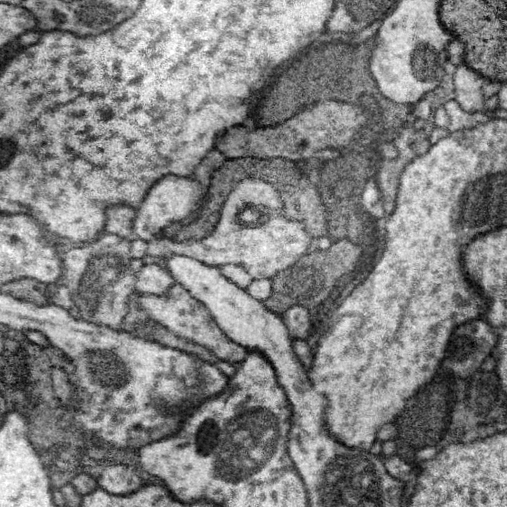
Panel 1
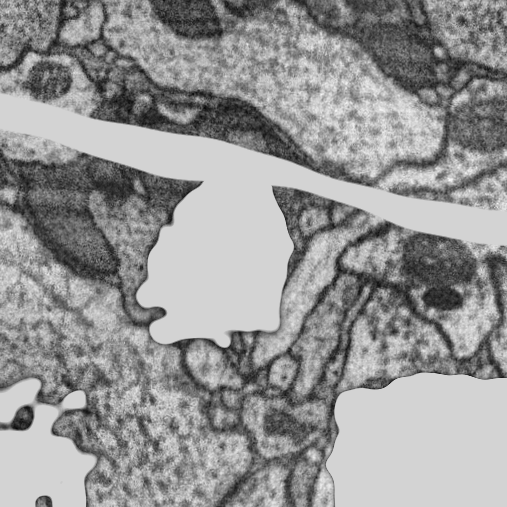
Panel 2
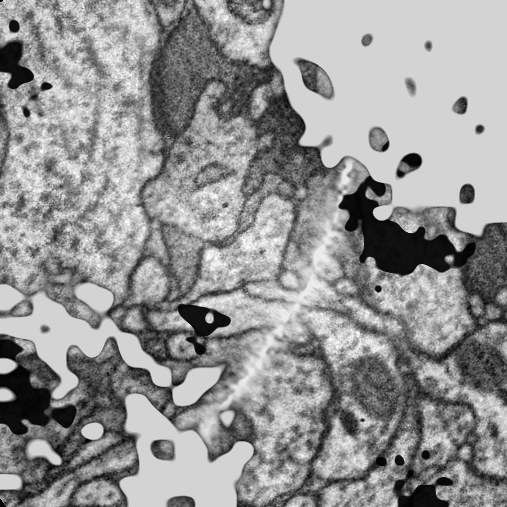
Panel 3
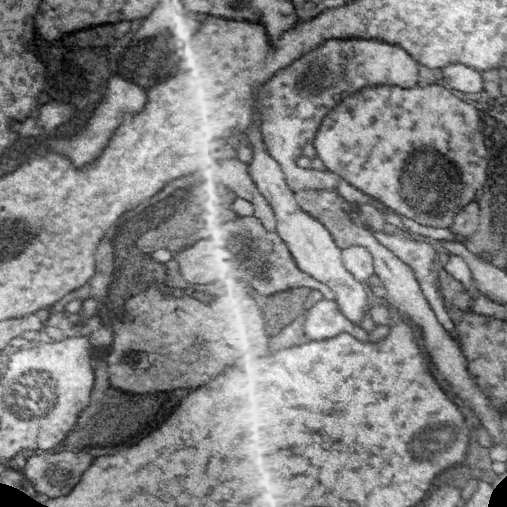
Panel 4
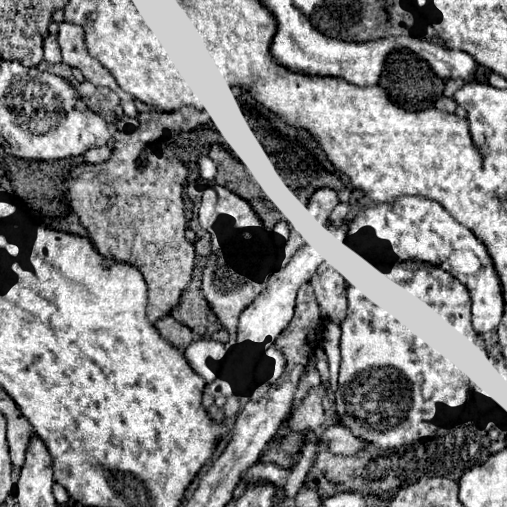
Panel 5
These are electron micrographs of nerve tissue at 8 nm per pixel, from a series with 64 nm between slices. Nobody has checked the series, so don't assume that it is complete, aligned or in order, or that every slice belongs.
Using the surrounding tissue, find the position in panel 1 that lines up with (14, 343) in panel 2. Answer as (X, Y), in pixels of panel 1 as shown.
(204, 13)

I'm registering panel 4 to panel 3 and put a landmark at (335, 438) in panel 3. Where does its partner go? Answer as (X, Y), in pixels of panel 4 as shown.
(377, 82)

